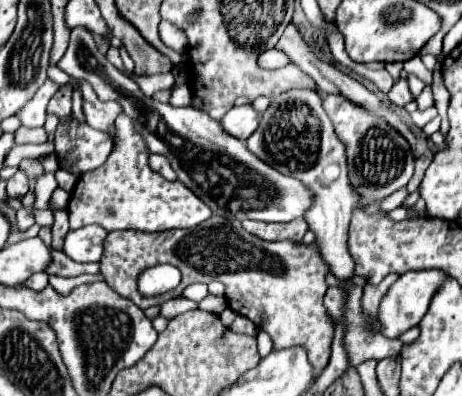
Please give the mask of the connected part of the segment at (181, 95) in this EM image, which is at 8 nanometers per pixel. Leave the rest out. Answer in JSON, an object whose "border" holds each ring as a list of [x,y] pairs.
{"border":[[[175,84],[169,102],[177,107],[187,106],[189,104],[189,86],[187,84]]]}

